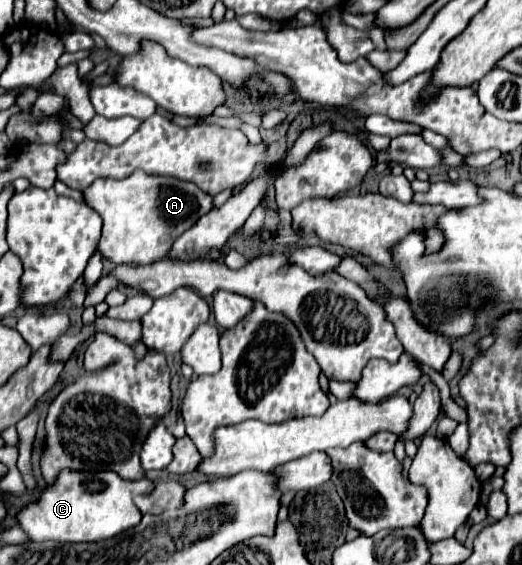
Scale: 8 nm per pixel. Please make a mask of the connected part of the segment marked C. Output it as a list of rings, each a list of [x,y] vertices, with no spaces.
[[[60,470],[54,484],[48,484],[34,502],[16,514],[16,518],[26,536],[34,542],[96,542],[136,526],[142,514],[134,498],[150,494],[152,490],[154,484],[150,480],[124,480],[112,470]]]

